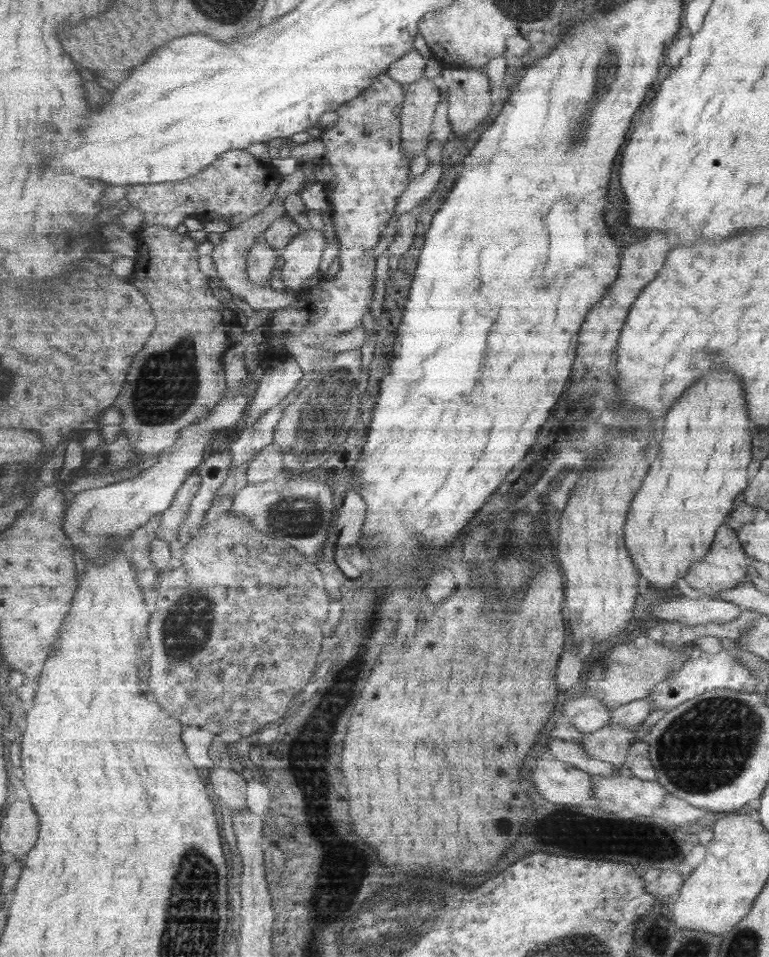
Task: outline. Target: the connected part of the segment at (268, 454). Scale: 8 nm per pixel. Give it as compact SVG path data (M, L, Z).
M275 442L267 446L251 462L249 484L260 484L275 480L279 475L285 474L285 454Z

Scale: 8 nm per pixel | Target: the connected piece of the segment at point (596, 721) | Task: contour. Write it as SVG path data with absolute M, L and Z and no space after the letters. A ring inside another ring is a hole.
M600 698L570 699L562 706L563 718L588 735L606 728L613 720L612 711Z

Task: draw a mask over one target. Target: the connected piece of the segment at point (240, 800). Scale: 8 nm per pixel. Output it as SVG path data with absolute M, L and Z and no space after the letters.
M215 767L210 776L216 794L223 806L235 812L244 812L248 808L248 782L233 769Z

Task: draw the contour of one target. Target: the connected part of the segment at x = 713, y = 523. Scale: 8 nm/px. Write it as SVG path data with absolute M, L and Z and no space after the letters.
M708 372L698 386L694 386L670 412L666 420L666 438L662 450L652 464L650 476L642 492L636 496L636 504L629 512L625 537L638 570L658 590L671 592L680 578L686 578L691 568L705 558L716 538L718 527L725 523L733 510L734 498L742 494L748 484L748 464L752 460L752 422L748 420L744 388L734 382L736 374Z

